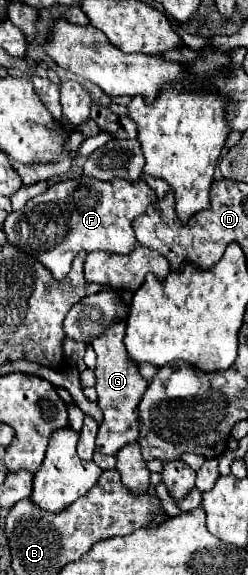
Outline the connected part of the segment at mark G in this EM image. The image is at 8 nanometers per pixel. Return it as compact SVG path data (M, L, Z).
M123 318L113 322L113 326L107 328L91 344L97 354L97 368L95 368L95 376L97 376L95 388L97 388L97 396L99 396L97 404L103 410L103 424L97 434L97 452L99 454L115 454L125 444L135 442L139 436L137 404L139 404L143 392L147 390L147 380L139 374L139 366L133 364L133 360L129 360L129 356L125 352L125 344L123 344L125 326L127 326L127 320L123 320Z

